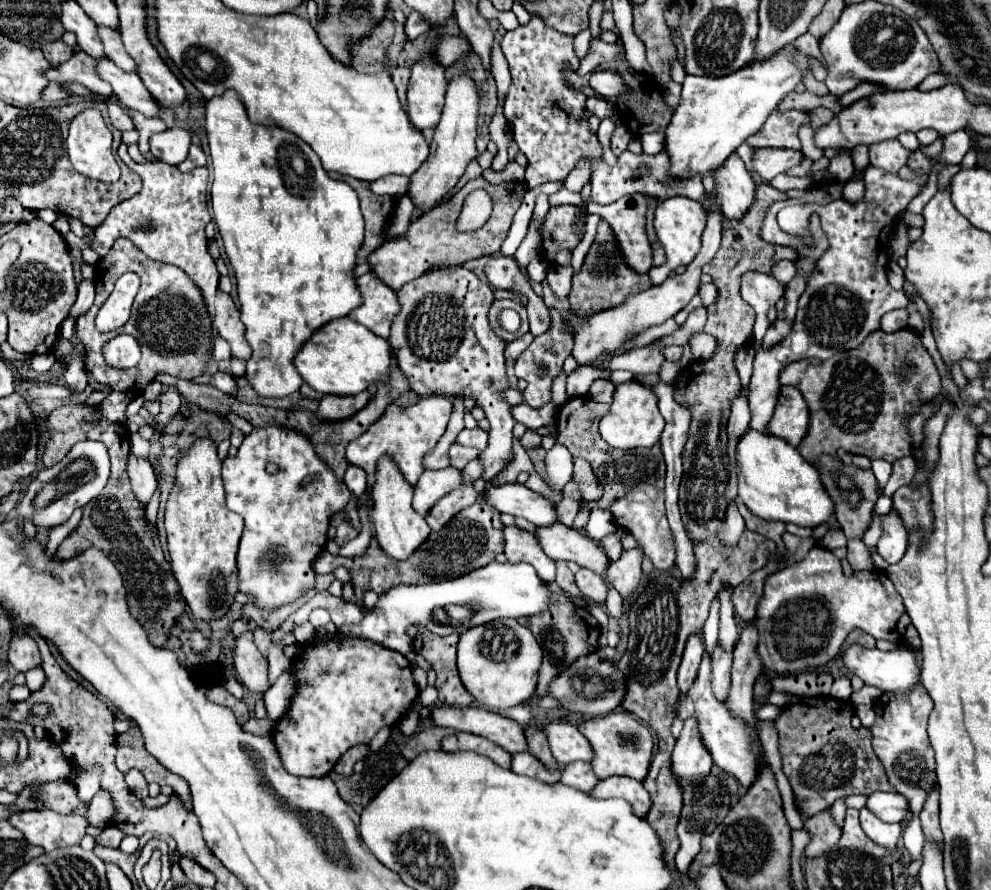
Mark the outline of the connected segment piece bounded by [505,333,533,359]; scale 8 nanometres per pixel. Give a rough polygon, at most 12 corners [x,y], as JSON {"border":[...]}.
{"border":[[525,333],[507,345],[507,359],[517,357],[531,345],[533,335]]}

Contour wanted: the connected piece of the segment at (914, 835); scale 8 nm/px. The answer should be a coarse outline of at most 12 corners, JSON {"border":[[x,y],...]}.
{"border":[[919,816],[902,833],[904,847],[916,860],[924,845]]}

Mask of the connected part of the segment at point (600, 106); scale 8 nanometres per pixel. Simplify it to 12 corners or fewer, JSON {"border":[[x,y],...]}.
{"border":[[587,98],[586,108],[601,120],[616,113],[603,98]]}

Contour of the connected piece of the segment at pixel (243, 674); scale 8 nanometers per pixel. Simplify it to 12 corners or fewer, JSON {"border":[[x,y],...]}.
{"border":[[251,633],[237,637],[235,671],[249,691],[269,689],[269,665]]}

